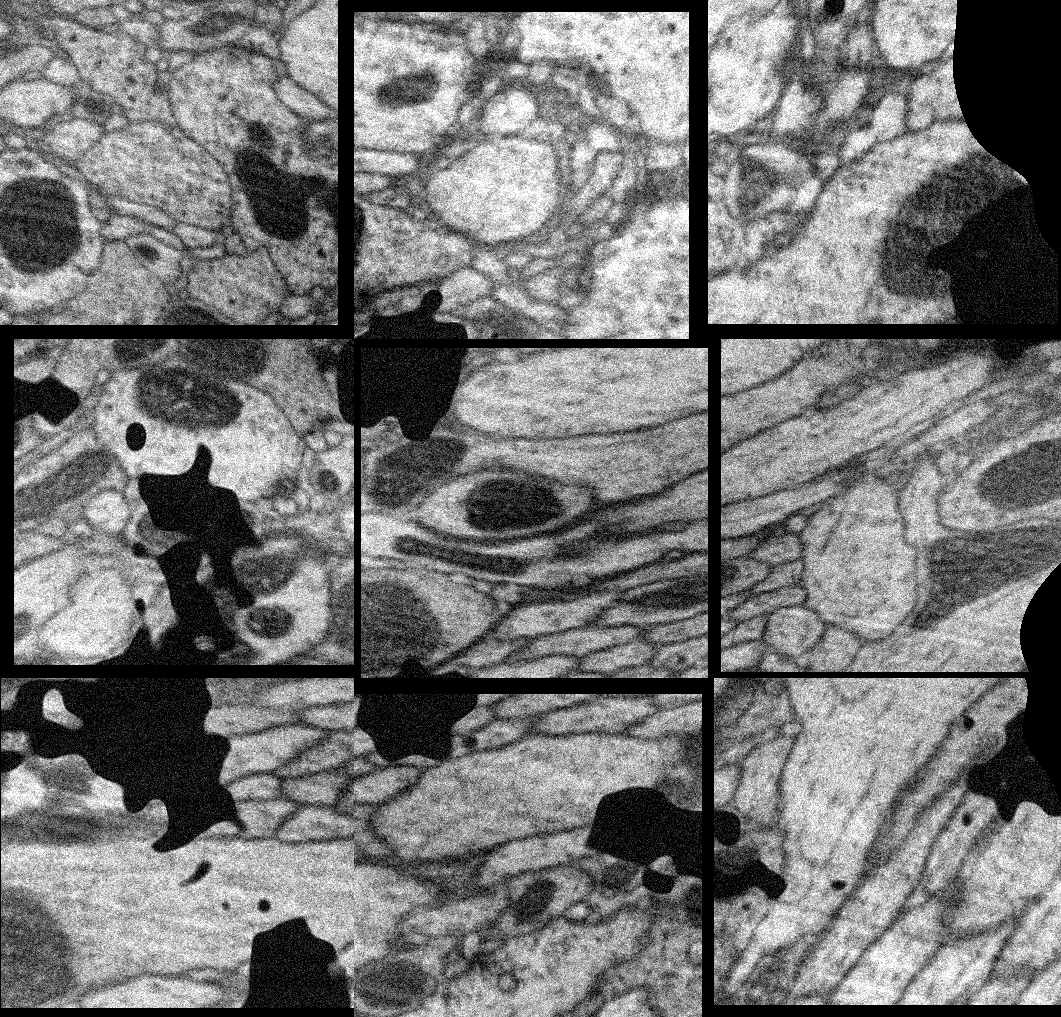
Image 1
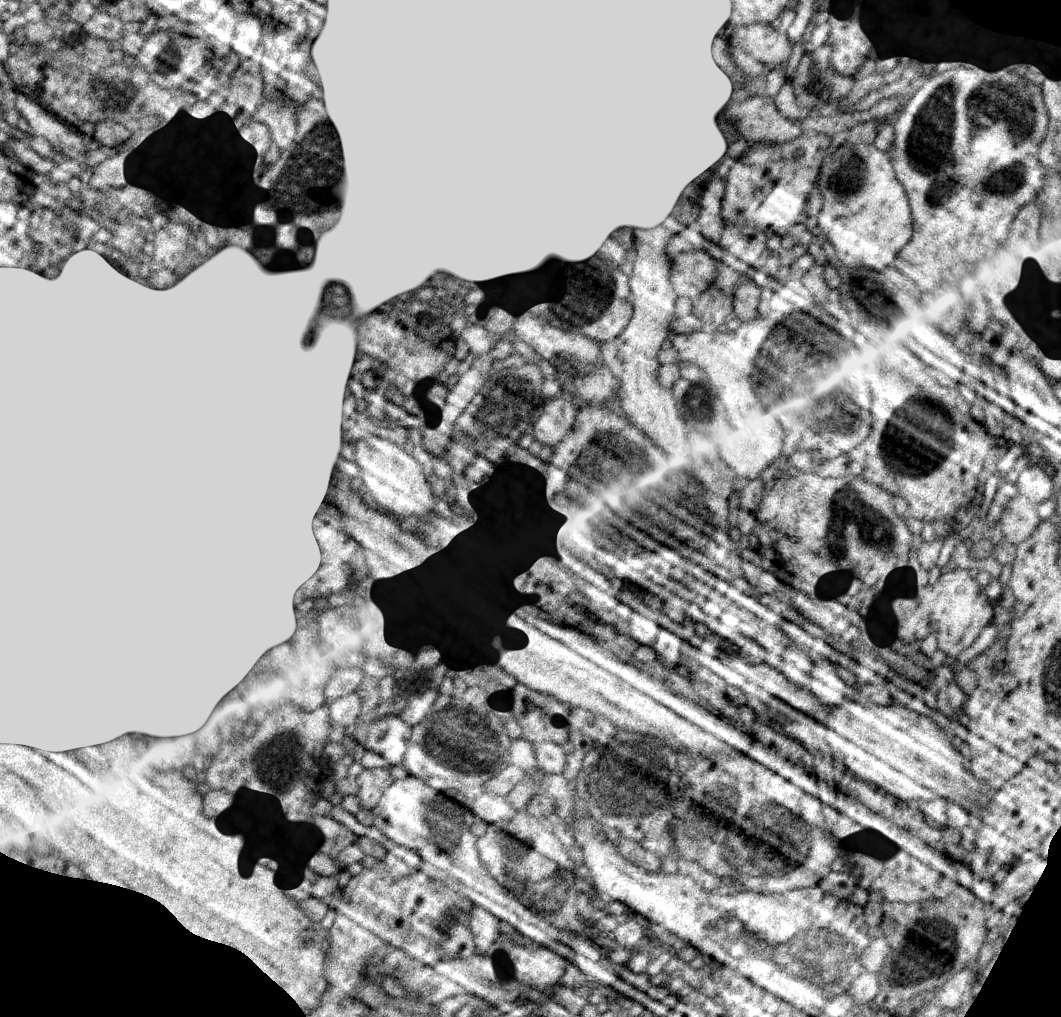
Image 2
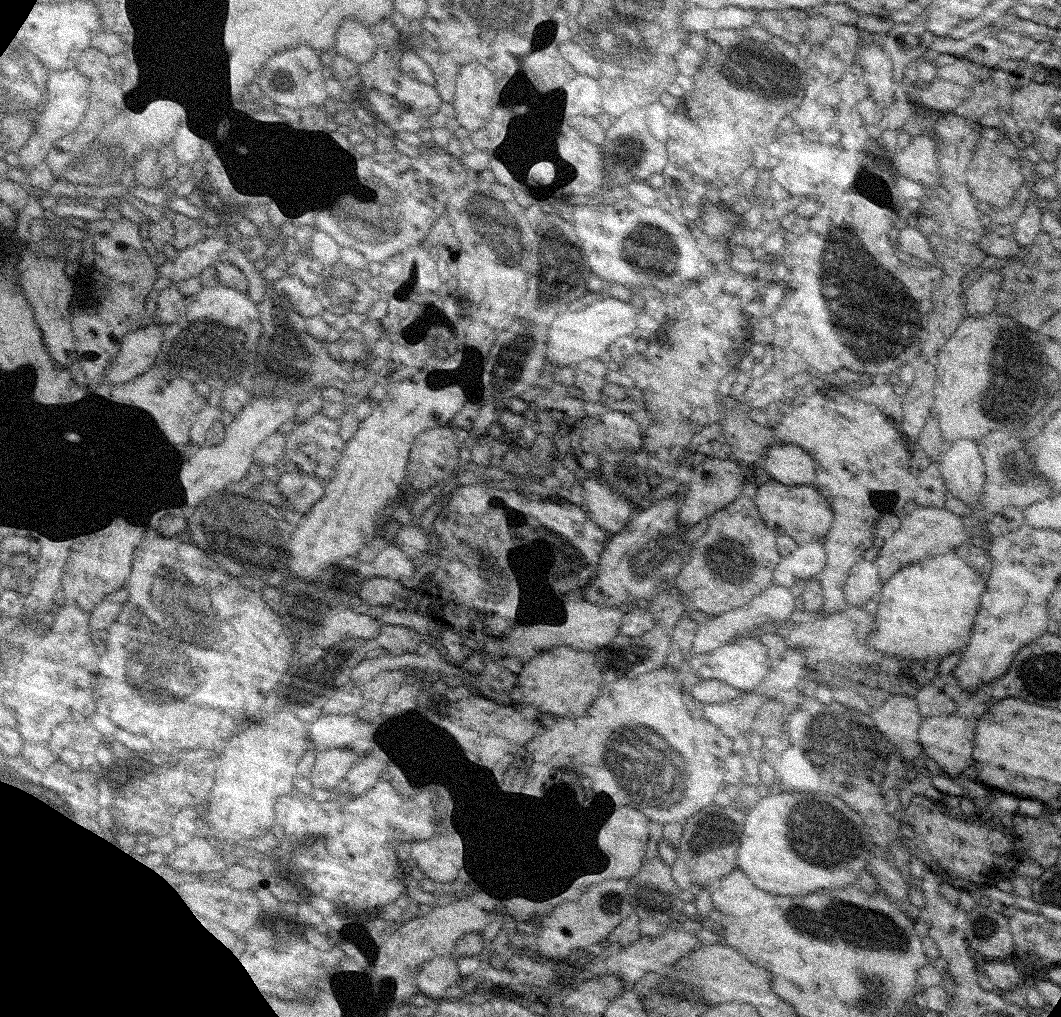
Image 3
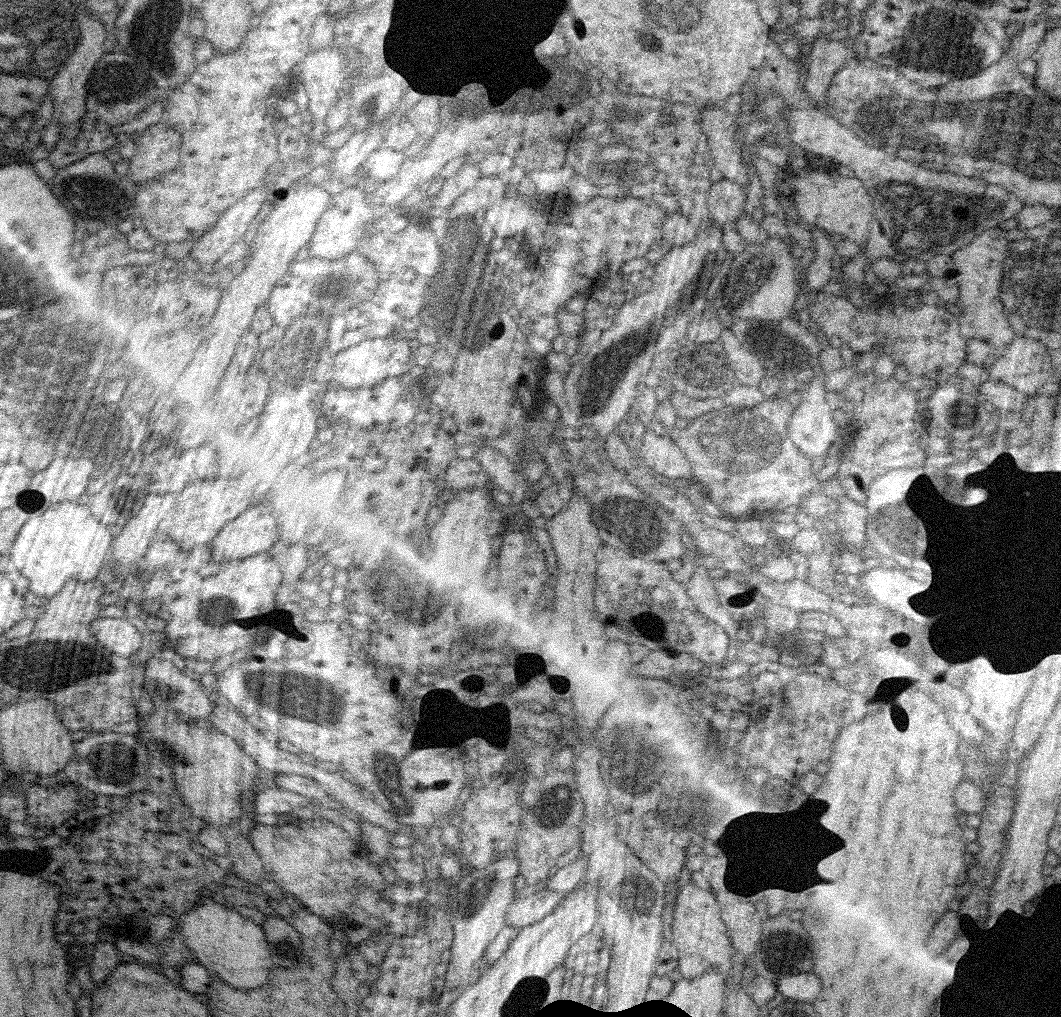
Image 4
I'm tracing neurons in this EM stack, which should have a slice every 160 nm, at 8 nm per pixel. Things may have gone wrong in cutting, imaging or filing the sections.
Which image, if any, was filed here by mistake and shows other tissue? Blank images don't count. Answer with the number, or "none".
1

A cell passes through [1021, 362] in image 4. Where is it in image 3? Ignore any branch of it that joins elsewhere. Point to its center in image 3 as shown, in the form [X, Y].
[69, 90]

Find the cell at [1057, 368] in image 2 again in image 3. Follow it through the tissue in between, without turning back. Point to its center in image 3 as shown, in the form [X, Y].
[626, 1012]

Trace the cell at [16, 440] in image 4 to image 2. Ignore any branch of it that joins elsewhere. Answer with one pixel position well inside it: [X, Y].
[755, 49]

